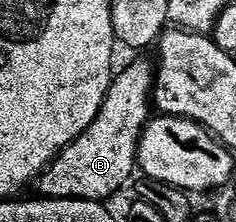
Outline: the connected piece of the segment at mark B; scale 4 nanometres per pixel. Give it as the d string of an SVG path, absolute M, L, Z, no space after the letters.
M143 56L136 57L139 58L136 62L131 62L123 71L116 73L111 80L111 86L107 90L107 95L105 100L101 104L101 112L97 112L97 120L93 120L93 124L89 124L89 128L85 128L85 132L81 132L81 136L77 136L77 140L72 142L62 150L57 157L55 157L54 162L43 171L41 177L38 179L37 187L39 186L38 193L45 198L76 198L77 200L89 200L90 202L102 202L106 203L107 198L111 198L127 181L131 178L131 173L136 173L137 170L137 159L139 156L139 138L143 135L143 129L147 126L149 119L153 114L153 91L155 89L155 71L156 67L151 66L149 63L143 59Z

